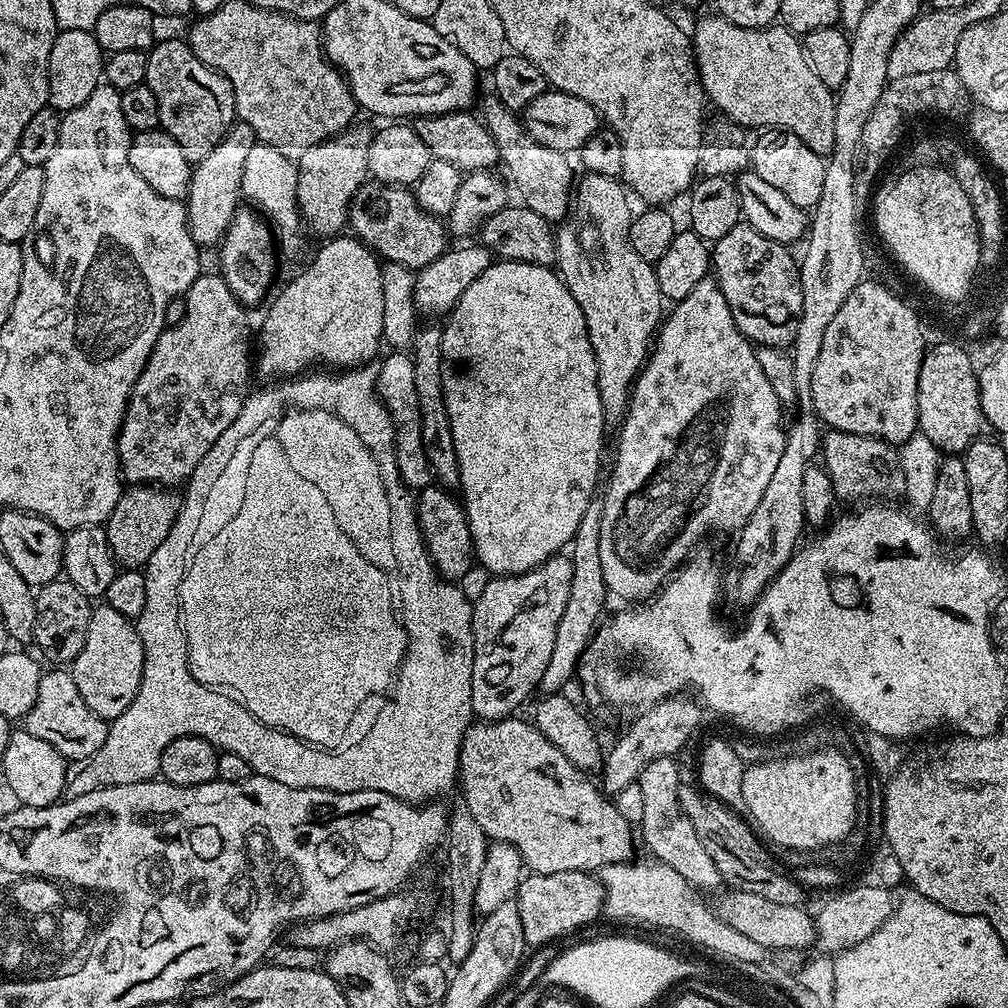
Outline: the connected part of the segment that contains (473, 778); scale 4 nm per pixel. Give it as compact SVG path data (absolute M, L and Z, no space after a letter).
M516 719L473 723L460 744L458 788L466 806L470 806L470 814L474 814L474 822L482 826L489 841L514 846L524 860L525 869L537 876L563 872L595 873L611 864L629 863L634 856L633 825L618 814L615 803L597 785L597 789L592 785L593 777L575 768L566 754L536 729L535 723Z

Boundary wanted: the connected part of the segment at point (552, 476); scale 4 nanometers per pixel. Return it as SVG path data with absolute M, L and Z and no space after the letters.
M497 259L489 268L482 270L482 274L478 274L478 278L474 278L474 282L470 282L470 286L466 286L466 294L462 294L462 298L458 298L458 302L452 307L446 323L448 325L443 325L442 328L444 334L442 338L444 397L446 398L446 414L450 414L450 434L454 434L454 450L458 453L458 470L460 471L458 492L462 497L464 513L470 526L472 550L480 567L484 568L492 576L517 576L523 572L529 572L531 568L537 568L539 564L546 562L551 556L563 553L571 545L574 534L578 530L578 522L582 522L582 514L586 514L586 506L590 506L590 498L597 495L598 492L596 483L600 480L600 455L604 452L606 425L604 423L604 411L602 410L602 398L598 398L598 362L594 358L594 350L590 346L590 338L586 330L586 318L582 318L582 306L578 306L578 302L574 302L574 294L570 294L570 290L552 268L534 266L526 262Z

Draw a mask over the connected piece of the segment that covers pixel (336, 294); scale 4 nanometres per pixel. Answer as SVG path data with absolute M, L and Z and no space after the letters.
M341 234L321 244L324 245L317 250L316 257L269 306L264 325L258 328L258 355L254 368L264 376L273 376L273 381L298 377L315 369L315 364L329 364L326 366L332 370L359 368L372 362L372 359L375 361L376 351L382 348L381 261L371 248L352 234Z

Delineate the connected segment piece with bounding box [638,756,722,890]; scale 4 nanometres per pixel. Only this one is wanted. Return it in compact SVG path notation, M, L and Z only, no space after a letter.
M667 756L661 760L655 760L645 766L640 772L638 783L642 786L642 795L646 801L642 813L642 822L638 826L638 832L644 835L644 844L652 851L653 861L670 867L675 873L680 874L693 889L721 887L720 871L714 866L714 860L710 854L706 854L706 846L702 846L702 838L694 830L694 822L686 818L686 814L680 805L678 790L682 783L680 768L673 757Z

